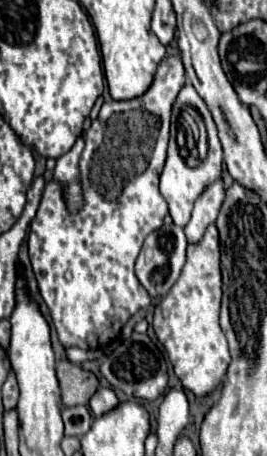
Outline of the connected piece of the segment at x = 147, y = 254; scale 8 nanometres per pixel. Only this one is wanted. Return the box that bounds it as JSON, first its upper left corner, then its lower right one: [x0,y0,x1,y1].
[135,225,187,299]

